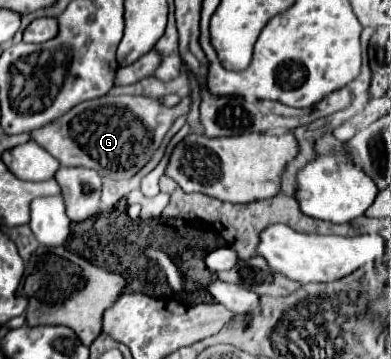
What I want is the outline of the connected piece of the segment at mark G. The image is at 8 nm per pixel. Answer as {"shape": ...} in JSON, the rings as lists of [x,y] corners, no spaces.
{"shape":[[[102,95],[66,111],[62,117],[30,131],[30,139],[44,147],[62,167],[88,167],[100,177],[128,179],[136,175],[160,147],[166,131],[178,115],[188,115],[192,97],[168,109],[154,97]]]}

